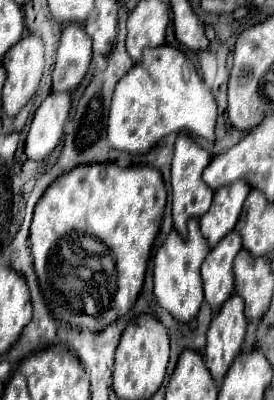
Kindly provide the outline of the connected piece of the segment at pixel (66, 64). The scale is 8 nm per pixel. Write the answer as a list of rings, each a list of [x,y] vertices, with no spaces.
[[[68,23],[62,31],[62,39],[56,53],[52,89],[72,91],[84,79],[92,59],[92,45],[80,23]]]

